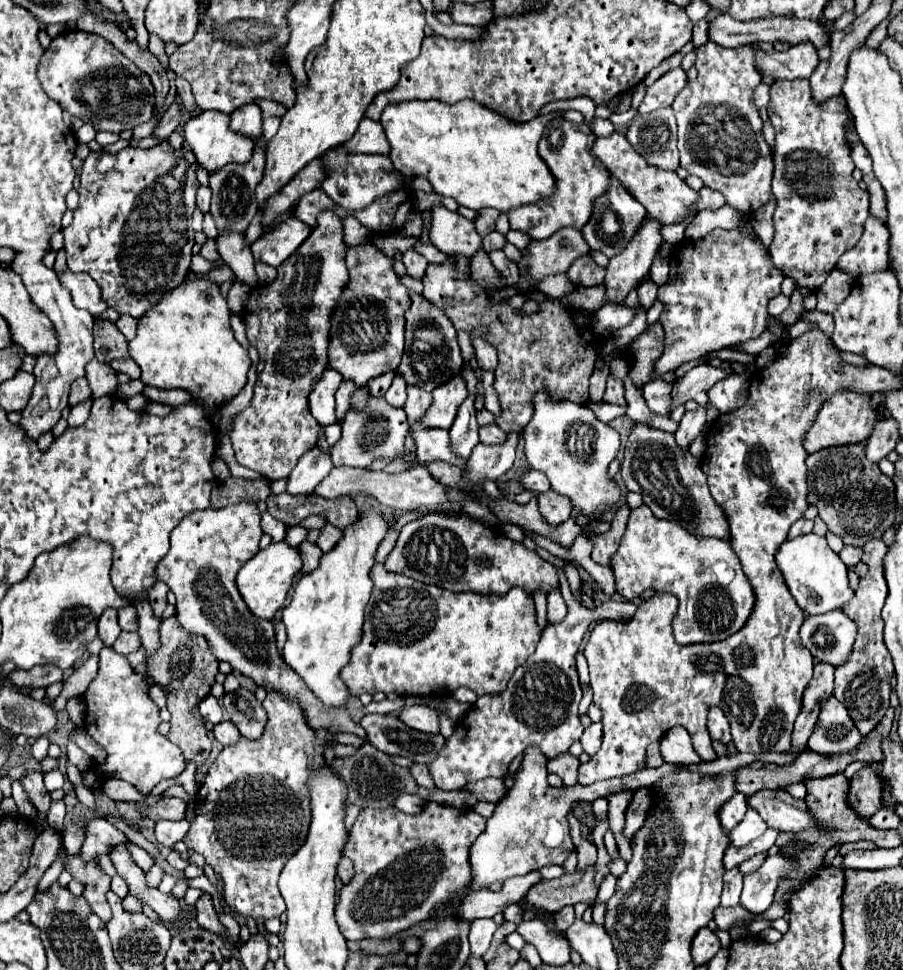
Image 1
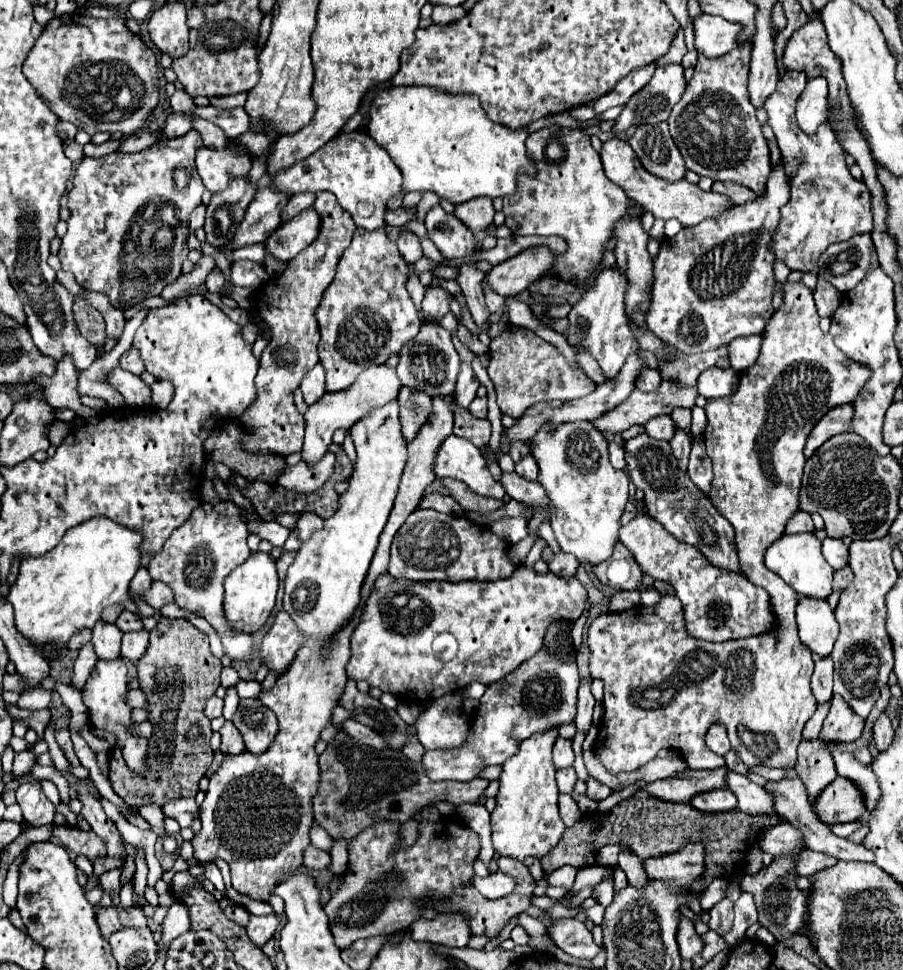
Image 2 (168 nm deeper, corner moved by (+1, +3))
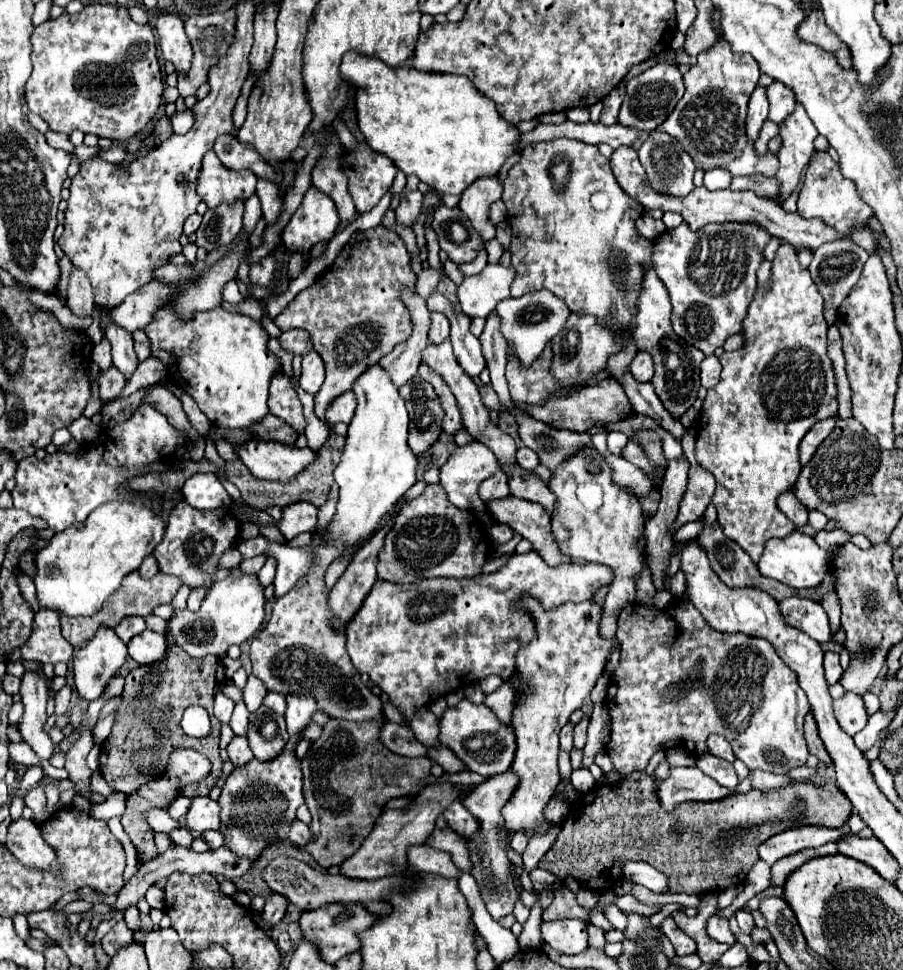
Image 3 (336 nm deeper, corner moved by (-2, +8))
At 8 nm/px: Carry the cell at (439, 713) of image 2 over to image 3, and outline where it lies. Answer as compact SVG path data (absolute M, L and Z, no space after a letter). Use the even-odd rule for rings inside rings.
M462 700L454 708L446 708L440 718L440 742L448 746L468 766L468 770L482 776L494 776L510 770L516 752L516 736L512 734L512 726L504 726L492 710L484 704L476 706L470 700Z

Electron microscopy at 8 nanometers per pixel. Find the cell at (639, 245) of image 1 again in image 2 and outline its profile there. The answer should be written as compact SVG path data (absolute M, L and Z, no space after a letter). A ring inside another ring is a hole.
M617 265L607 267L599 273L595 285L573 305L571 313L567 315L569 317L569 339L567 341L571 345L585 347L597 359L607 381L615 379L625 359L639 349L635 335L631 333L627 325L627 317L625 317L627 289L629 289L627 275L621 269L617 269Z

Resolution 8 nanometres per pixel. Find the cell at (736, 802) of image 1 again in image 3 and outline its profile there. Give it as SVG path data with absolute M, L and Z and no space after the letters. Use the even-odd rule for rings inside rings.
M670 768L668 778L656 778L658 800L664 810L676 812L682 802L688 800L718 800L730 796L730 790L716 784L698 768Z

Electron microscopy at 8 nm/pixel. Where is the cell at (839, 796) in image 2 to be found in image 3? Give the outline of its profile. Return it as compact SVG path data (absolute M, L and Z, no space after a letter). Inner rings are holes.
M646 772L628 774L622 778L620 784L600 784L594 786L590 792L582 794L578 802L570 806L570 814L566 816L558 840L554 846L542 856L538 868L552 872L562 882L572 876L580 882L582 888L590 888L598 892L598 886L610 888L620 880L622 866L628 860L634 862L648 862L668 878L670 892L686 892L686 894L700 894L700 892L720 892L728 886L740 886L746 880L748 870L758 862L758 846L774 834L784 830L800 828L800 826L826 826L826 828L842 828L852 812L852 804L848 798L836 788L836 784L828 782L824 786L794 782L780 790L750 790L744 794L732 794L728 798L716 802L684 802L674 814L662 810L658 796L656 796L656 782ZM678 824L682 834L674 834L672 826Z

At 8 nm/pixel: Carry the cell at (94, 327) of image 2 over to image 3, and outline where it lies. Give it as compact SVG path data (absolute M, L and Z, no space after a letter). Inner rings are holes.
M72 268L70 282L68 282L68 300L66 300L66 306L76 316L90 316L94 312L94 308L96 308L88 276L82 270L74 270Z

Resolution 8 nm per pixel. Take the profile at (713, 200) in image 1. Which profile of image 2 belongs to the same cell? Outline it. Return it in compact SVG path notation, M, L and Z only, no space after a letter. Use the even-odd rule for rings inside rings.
M719 181L719 183L713 183L713 191L727 195L727 197L731 199L733 205L741 205L741 203L747 203L747 201L757 199L757 195L755 195L751 189L739 185L739 183L731 183L731 181Z

